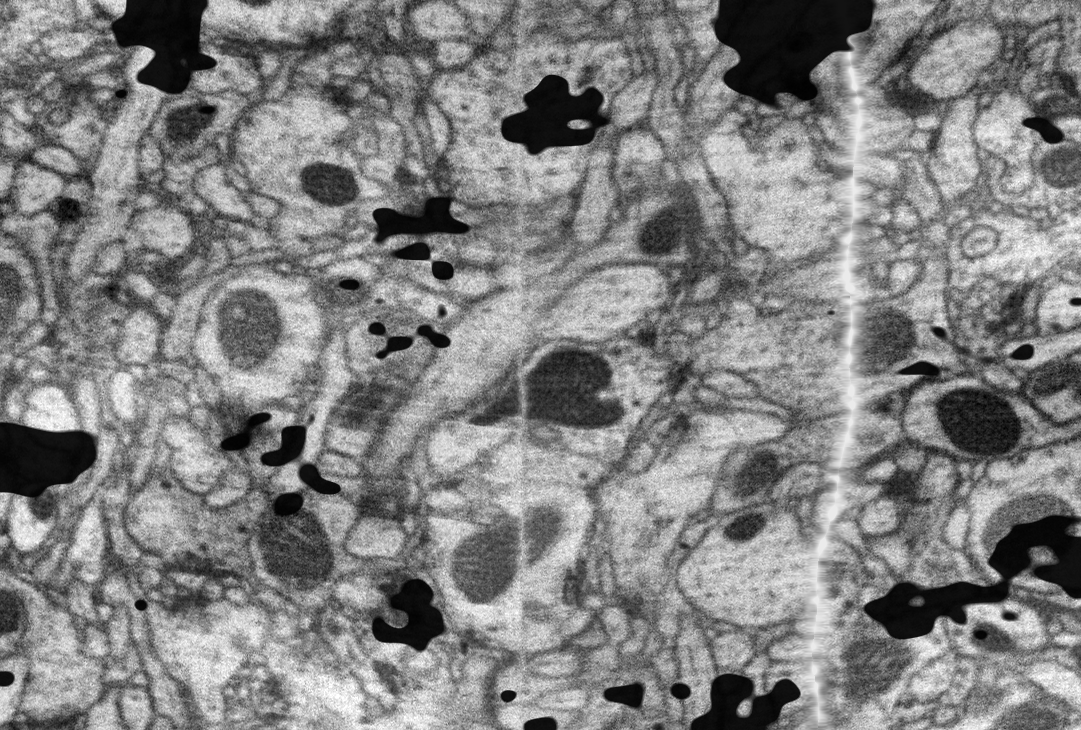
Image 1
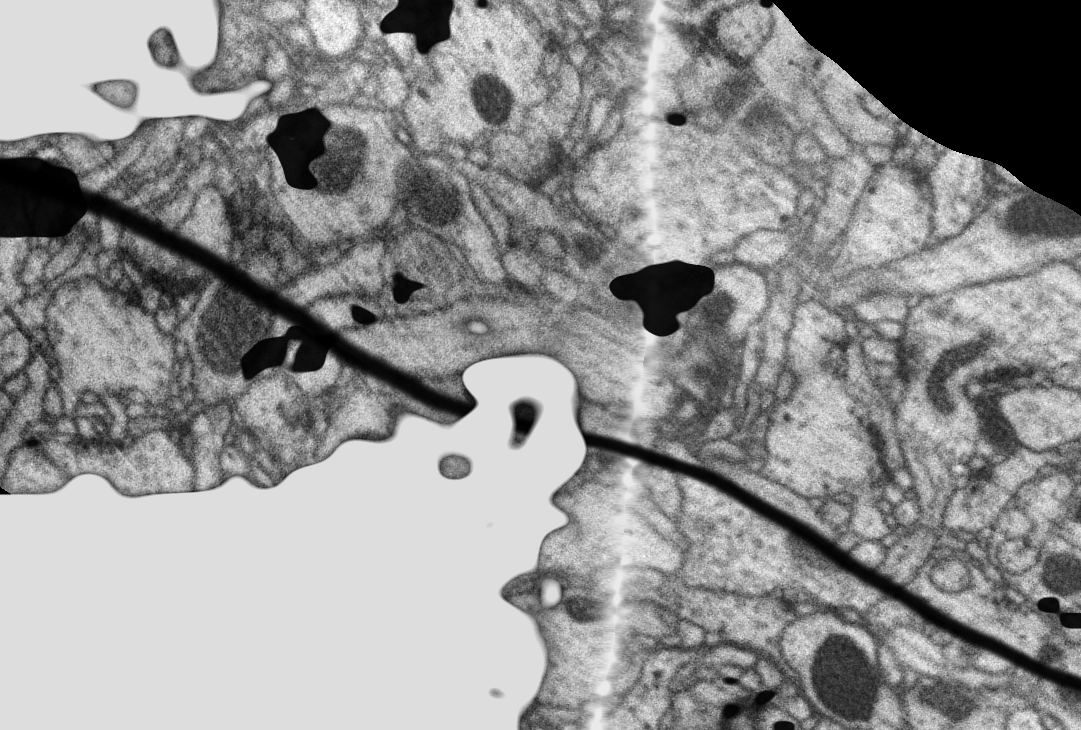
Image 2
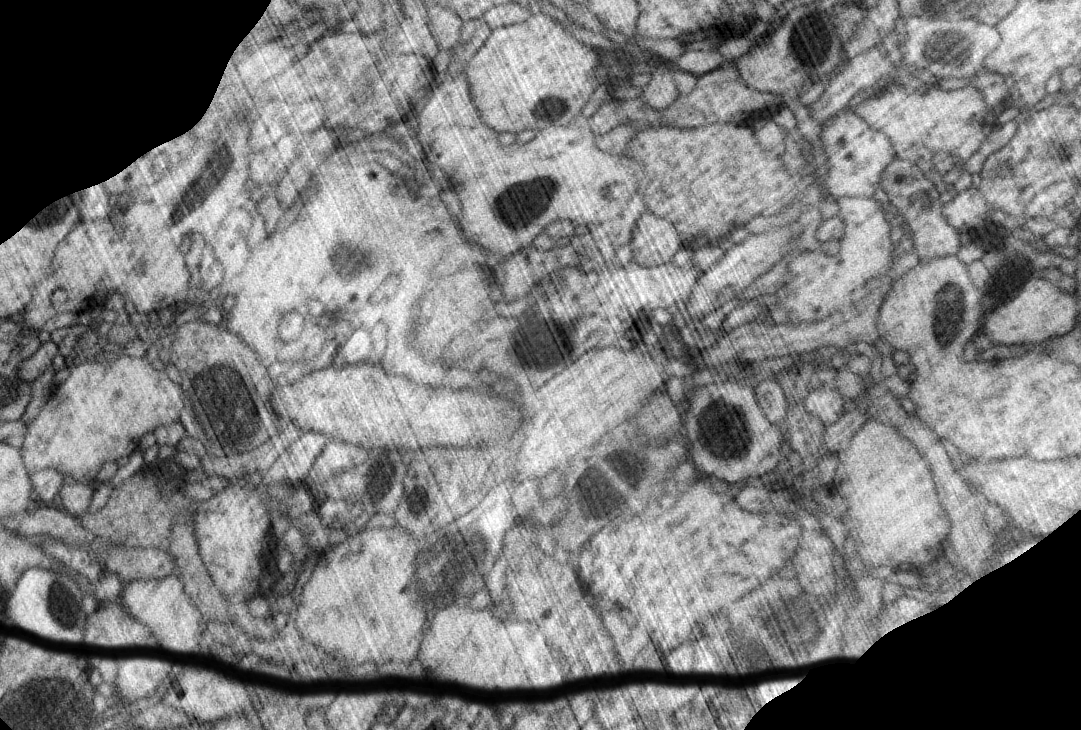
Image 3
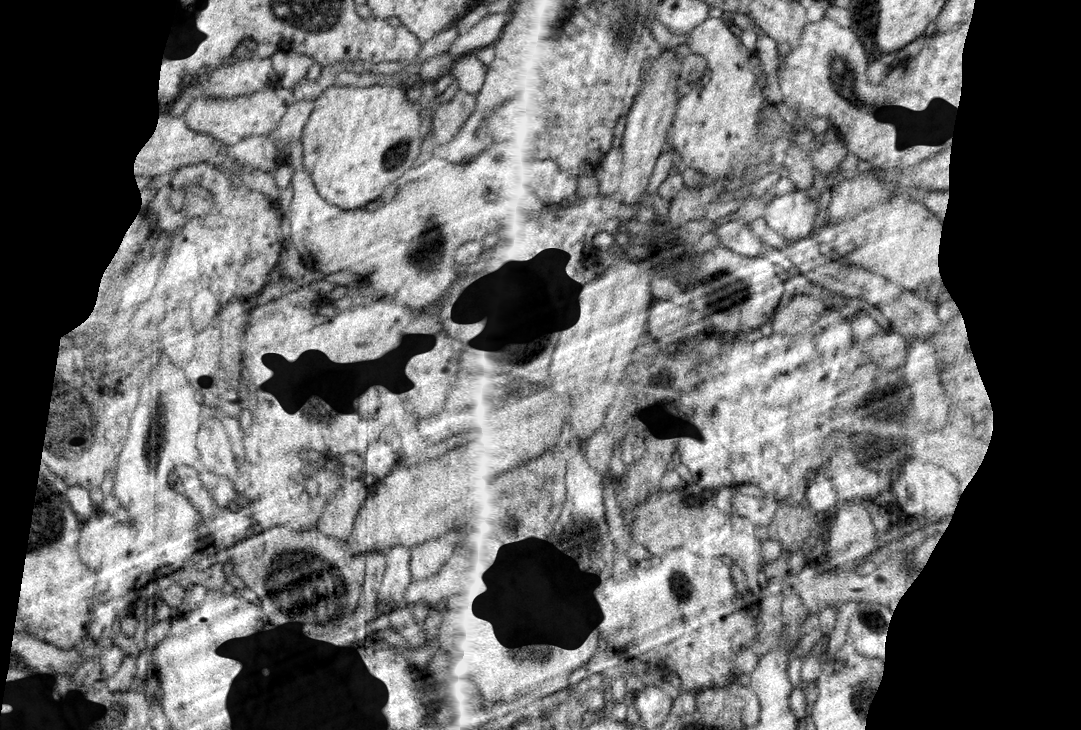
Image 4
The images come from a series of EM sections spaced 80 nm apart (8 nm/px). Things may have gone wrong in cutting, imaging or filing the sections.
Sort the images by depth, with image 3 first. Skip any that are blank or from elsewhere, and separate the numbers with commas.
3, 4, 2, 1

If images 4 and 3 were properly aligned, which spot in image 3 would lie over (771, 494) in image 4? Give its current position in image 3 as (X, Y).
(642, 634)

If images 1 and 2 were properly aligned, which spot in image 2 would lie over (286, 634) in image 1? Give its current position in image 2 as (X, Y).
(173, 390)

